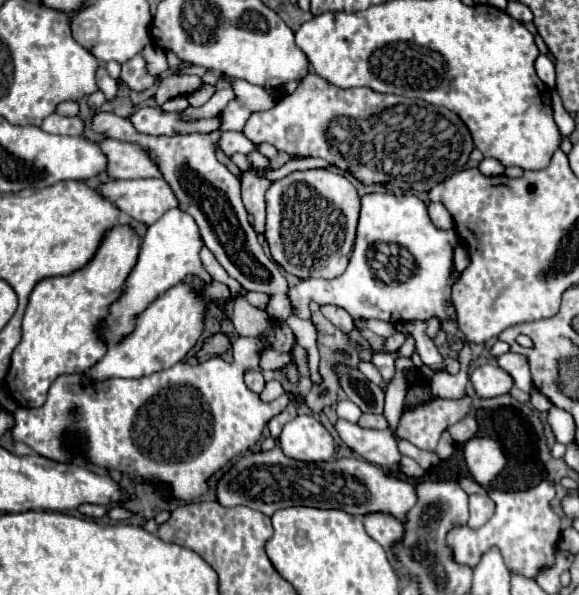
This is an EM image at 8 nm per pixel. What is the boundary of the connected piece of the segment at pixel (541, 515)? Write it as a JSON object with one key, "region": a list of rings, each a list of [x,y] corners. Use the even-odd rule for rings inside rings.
{"region":[[[541,481],[537,487],[527,491],[490,490],[489,497],[497,503],[495,515],[481,525],[479,529],[471,529],[469,525],[455,525],[445,541],[453,553],[453,559],[459,565],[467,565],[475,569],[481,557],[497,547],[503,555],[507,569],[515,575],[523,575],[527,579],[535,579],[541,569],[555,565],[555,551],[561,535],[559,515],[551,509],[551,499],[555,497],[555,487],[549,481]]]}

